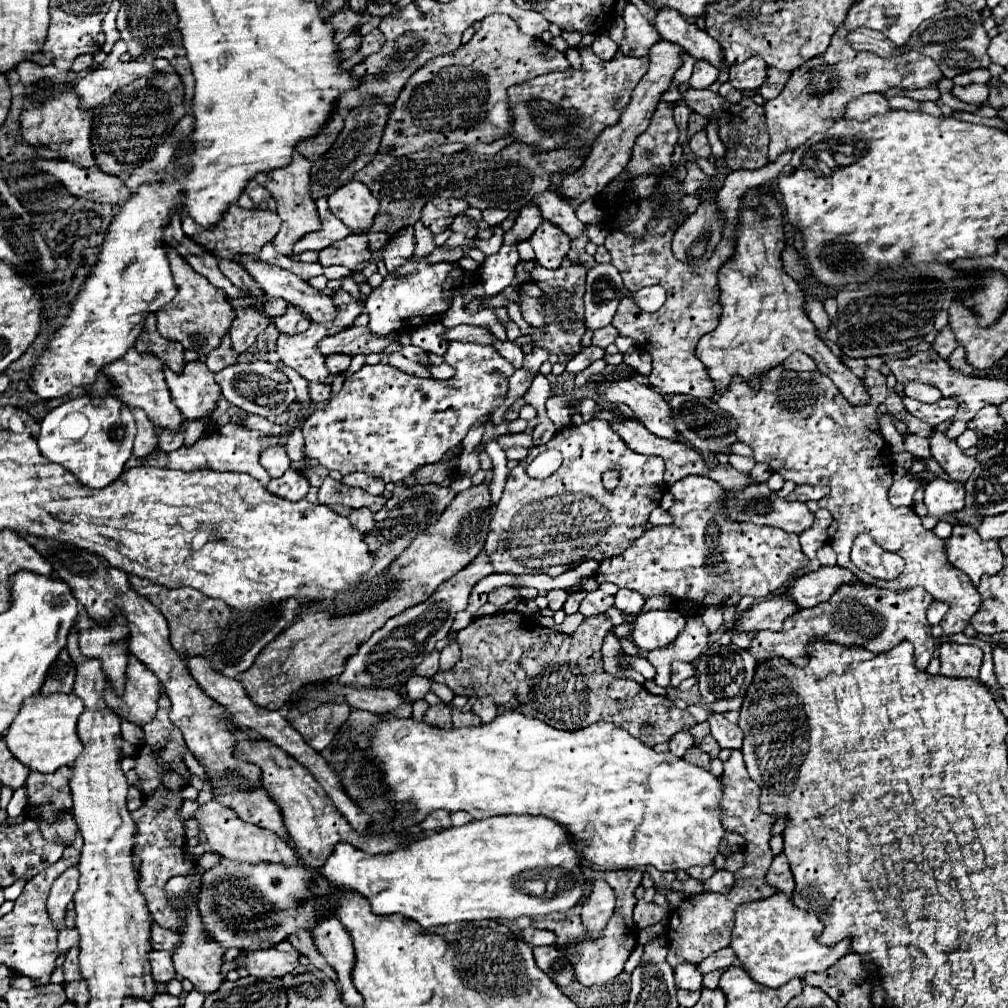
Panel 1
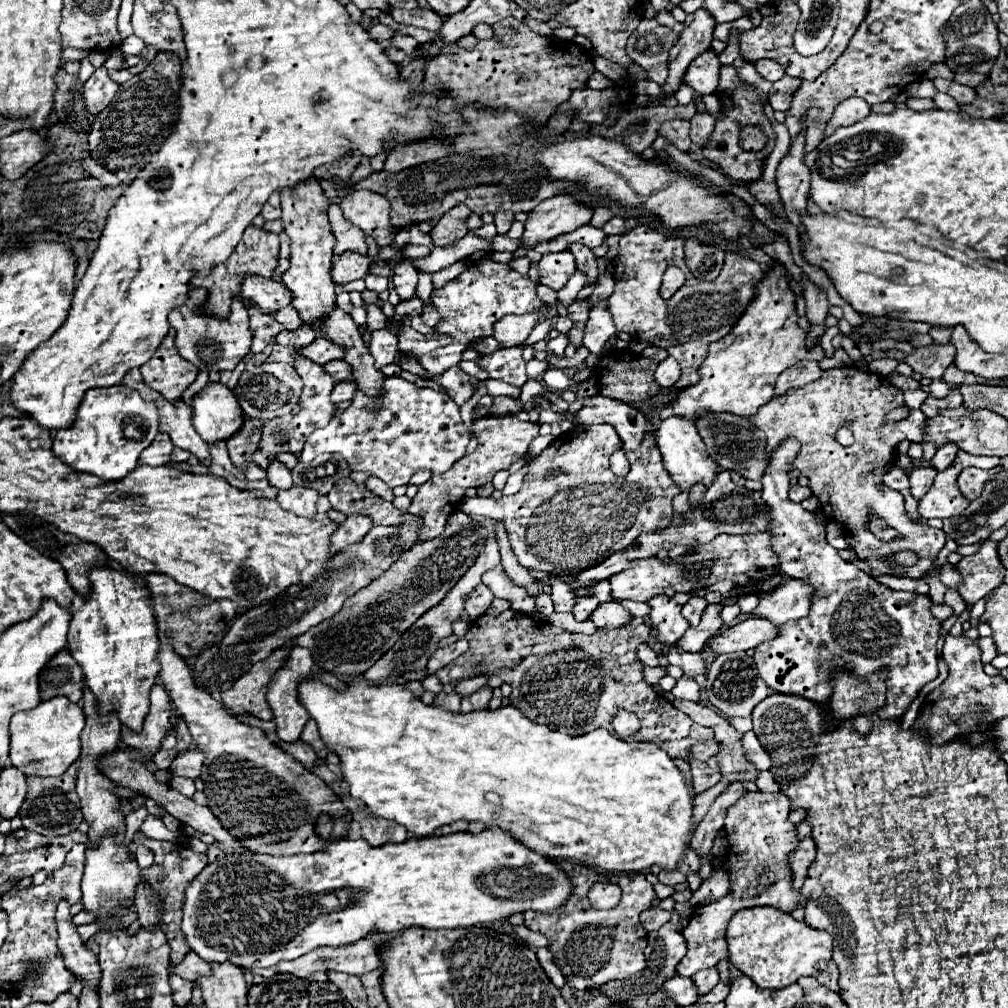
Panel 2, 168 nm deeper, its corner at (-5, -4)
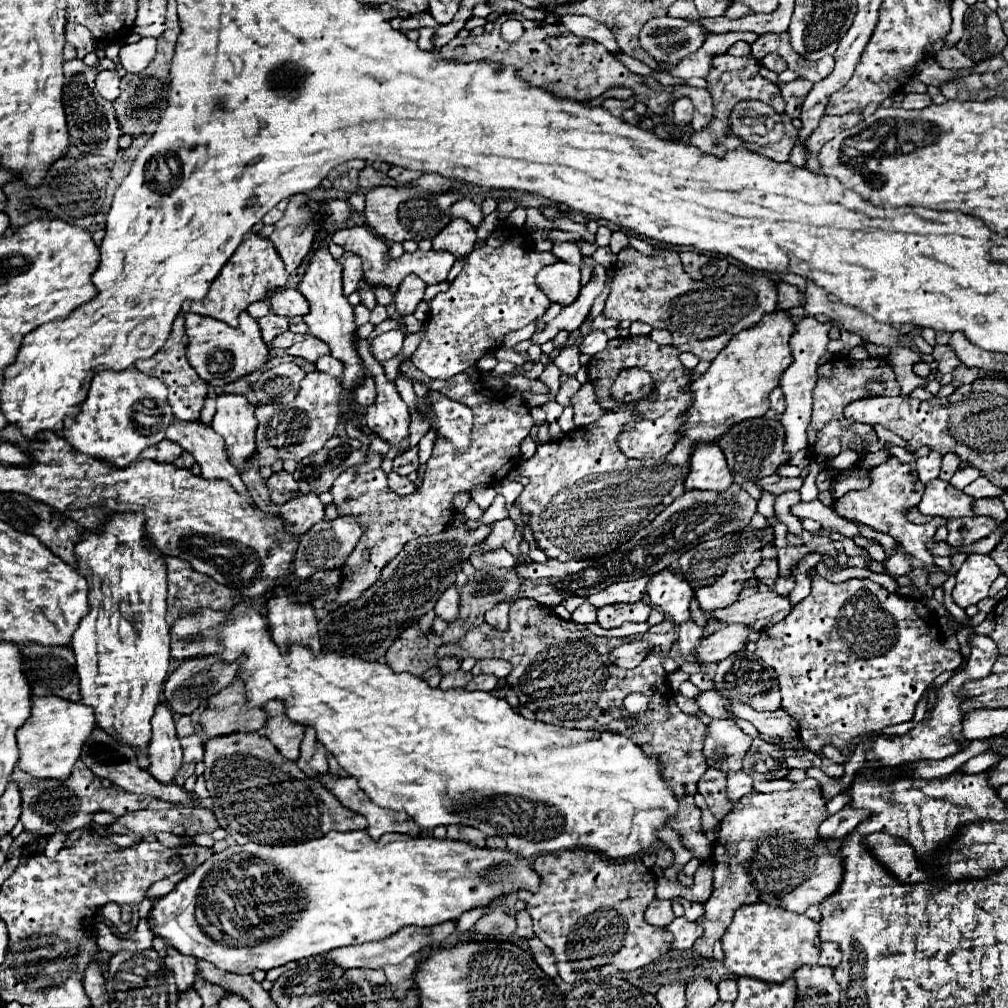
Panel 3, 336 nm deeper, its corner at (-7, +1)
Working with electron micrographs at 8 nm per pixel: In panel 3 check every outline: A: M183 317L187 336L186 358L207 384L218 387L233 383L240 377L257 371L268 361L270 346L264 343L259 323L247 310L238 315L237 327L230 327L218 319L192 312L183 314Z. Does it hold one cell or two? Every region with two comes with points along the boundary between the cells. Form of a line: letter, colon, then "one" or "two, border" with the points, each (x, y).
A: one

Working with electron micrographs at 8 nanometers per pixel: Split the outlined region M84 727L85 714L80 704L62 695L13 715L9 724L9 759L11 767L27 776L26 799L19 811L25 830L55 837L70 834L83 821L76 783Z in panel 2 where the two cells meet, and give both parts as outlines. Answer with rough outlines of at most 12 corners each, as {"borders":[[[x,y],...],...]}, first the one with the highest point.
{"borders":[[[62,695],[14,714],[10,766],[63,776],[85,714]],[[79,763],[63,776],[27,777],[23,828],[70,834],[83,821]]]}

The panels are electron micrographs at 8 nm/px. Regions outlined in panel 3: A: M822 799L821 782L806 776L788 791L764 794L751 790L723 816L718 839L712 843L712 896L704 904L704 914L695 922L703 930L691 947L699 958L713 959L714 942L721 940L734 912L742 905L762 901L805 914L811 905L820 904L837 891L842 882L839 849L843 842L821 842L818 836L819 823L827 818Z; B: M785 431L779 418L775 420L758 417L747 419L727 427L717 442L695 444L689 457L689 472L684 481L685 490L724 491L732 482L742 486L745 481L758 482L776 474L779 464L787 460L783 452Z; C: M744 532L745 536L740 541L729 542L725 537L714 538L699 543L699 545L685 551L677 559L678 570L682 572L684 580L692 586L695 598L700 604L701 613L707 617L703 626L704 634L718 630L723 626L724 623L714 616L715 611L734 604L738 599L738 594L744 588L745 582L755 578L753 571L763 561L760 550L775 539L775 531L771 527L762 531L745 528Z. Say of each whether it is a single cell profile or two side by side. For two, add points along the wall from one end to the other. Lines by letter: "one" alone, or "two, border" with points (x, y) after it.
A: one
B: two, border (717, 442), (726, 462), (733, 481)
C: one

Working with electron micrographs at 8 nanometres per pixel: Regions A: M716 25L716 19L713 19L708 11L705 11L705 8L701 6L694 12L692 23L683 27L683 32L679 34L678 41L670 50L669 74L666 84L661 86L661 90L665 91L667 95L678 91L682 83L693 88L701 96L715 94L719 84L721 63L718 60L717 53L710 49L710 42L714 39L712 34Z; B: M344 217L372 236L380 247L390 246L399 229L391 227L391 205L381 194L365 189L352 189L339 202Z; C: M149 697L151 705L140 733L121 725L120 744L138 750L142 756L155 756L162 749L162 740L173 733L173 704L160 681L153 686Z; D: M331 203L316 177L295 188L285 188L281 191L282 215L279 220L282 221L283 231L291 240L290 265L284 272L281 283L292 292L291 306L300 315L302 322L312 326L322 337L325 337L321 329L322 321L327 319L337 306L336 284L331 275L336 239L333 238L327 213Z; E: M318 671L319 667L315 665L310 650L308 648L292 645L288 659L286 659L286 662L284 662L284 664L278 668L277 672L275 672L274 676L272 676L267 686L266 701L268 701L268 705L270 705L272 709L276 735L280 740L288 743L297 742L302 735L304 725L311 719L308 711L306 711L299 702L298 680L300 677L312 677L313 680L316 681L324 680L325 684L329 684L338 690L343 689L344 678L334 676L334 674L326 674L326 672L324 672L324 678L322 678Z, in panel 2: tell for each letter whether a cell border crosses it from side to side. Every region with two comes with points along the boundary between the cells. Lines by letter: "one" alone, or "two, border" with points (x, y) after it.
A: two, border (709, 49), (702, 51), (687, 66), (681, 80), (683, 82)
B: one
C: one
D: one
E: one

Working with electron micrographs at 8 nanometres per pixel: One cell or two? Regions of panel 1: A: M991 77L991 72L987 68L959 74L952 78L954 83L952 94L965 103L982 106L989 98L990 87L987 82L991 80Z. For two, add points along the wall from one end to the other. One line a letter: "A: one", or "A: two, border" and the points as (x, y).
A: two, border (986, 84), (982, 82), (969, 83), (962, 86), (954, 85)

